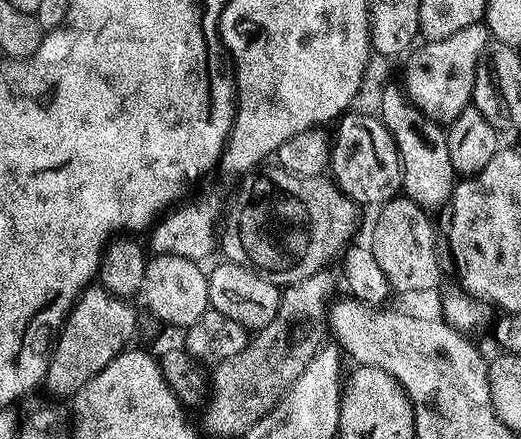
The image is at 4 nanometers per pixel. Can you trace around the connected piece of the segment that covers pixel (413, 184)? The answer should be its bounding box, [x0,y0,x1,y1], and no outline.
[377,81,457,205]

